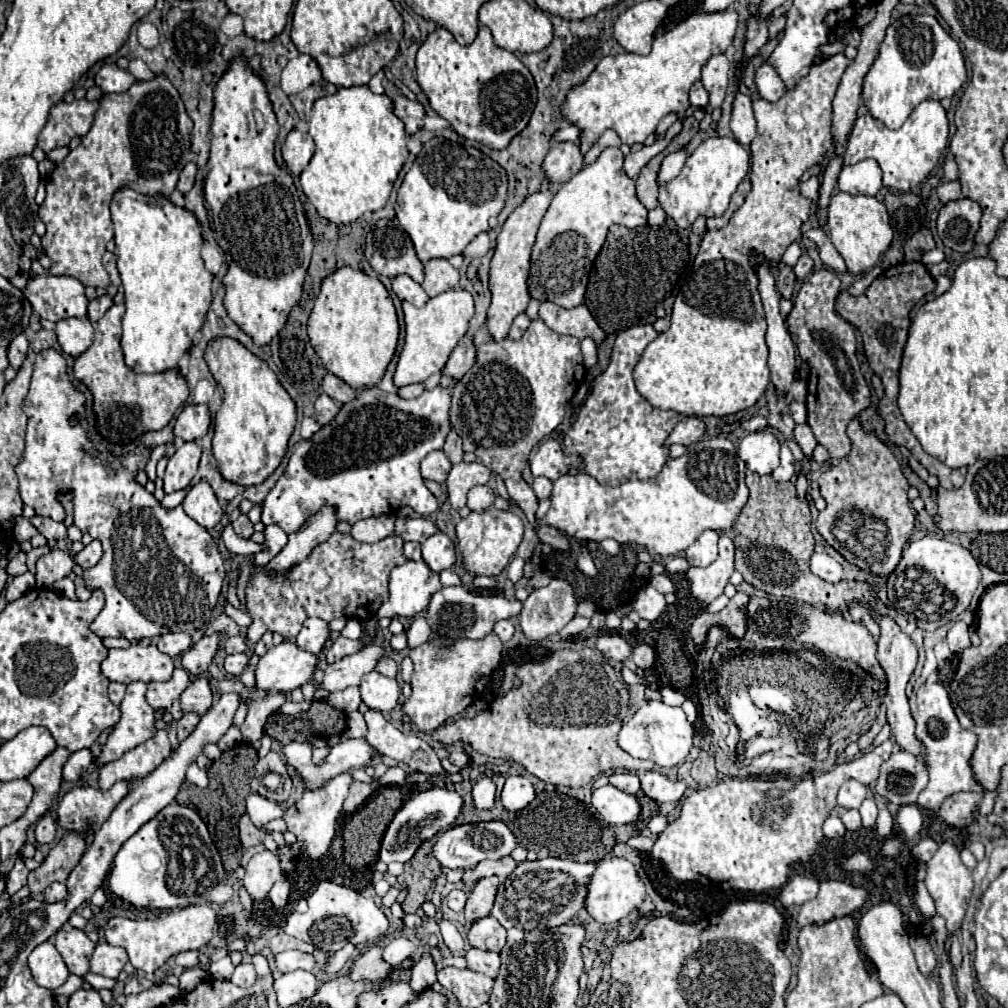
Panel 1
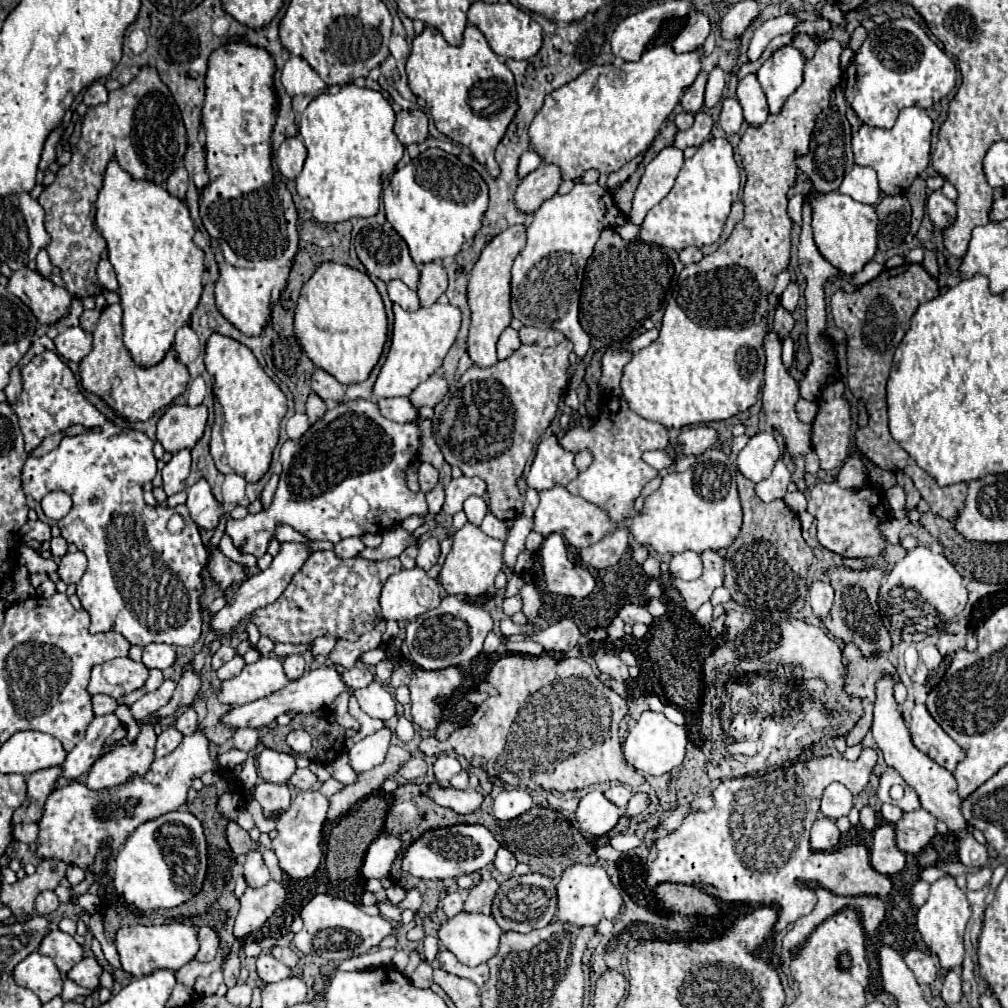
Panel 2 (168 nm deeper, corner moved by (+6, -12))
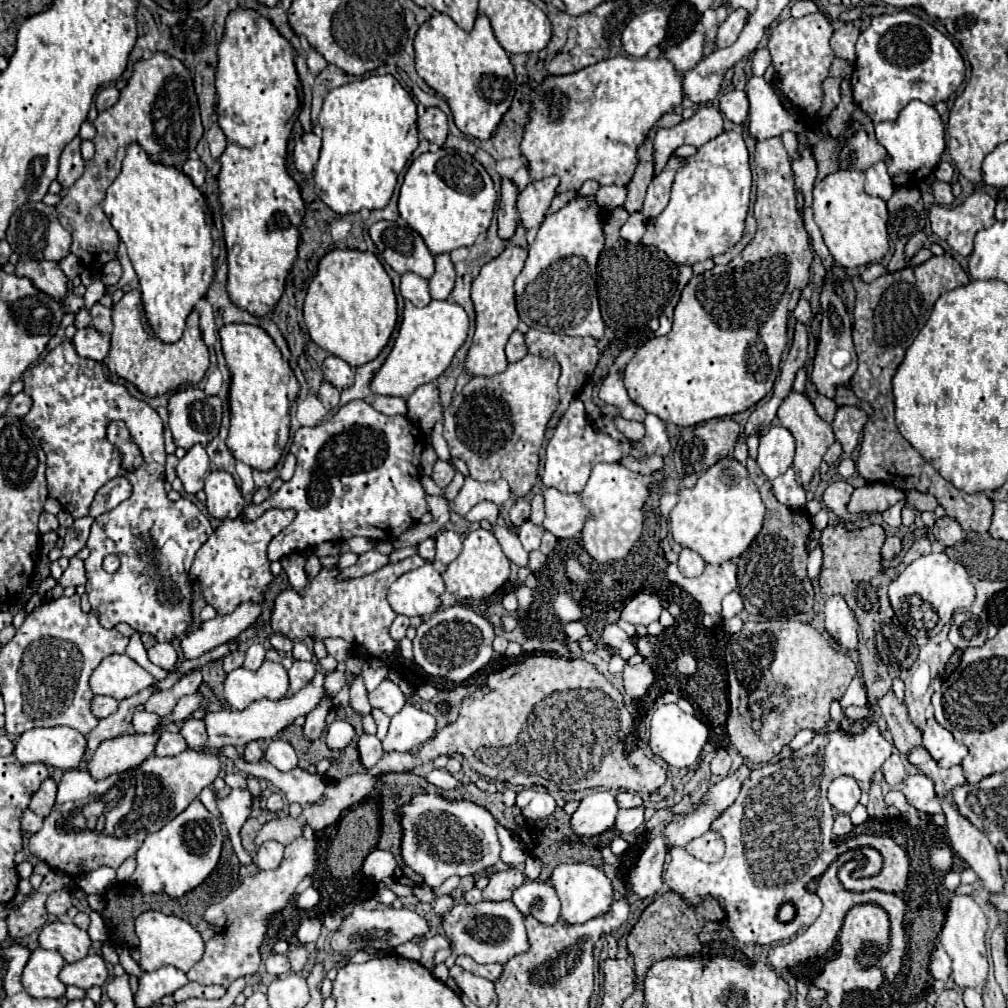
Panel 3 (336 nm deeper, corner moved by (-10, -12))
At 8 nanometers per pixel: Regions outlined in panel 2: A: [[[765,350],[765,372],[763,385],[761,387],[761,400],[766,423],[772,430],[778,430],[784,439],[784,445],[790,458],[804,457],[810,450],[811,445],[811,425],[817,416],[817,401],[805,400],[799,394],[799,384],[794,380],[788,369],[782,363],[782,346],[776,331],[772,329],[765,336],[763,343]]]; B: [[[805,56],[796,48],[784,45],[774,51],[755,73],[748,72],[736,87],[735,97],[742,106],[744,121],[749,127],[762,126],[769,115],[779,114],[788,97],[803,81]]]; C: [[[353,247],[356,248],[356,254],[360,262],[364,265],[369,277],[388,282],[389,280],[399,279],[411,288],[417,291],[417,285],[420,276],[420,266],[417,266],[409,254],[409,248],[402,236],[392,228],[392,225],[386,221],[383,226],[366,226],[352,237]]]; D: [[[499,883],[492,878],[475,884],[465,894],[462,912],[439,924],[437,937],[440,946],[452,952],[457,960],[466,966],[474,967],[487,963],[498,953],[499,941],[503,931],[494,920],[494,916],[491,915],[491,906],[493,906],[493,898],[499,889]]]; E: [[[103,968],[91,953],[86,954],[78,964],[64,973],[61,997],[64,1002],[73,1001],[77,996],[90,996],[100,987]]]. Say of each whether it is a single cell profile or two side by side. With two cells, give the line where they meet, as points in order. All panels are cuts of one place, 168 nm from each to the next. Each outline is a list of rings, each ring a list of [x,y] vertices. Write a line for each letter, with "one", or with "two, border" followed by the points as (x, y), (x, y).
A: two, border (800, 396), (794, 405), (795, 412), (803, 422), (810, 425)
B: two, border (755, 73), (757, 82), (766, 98), (769, 114)
C: one
D: two, border (462, 909), (476, 912), (490, 914)
E: two, border (64, 978), (68, 977), (79, 985), (93, 990)

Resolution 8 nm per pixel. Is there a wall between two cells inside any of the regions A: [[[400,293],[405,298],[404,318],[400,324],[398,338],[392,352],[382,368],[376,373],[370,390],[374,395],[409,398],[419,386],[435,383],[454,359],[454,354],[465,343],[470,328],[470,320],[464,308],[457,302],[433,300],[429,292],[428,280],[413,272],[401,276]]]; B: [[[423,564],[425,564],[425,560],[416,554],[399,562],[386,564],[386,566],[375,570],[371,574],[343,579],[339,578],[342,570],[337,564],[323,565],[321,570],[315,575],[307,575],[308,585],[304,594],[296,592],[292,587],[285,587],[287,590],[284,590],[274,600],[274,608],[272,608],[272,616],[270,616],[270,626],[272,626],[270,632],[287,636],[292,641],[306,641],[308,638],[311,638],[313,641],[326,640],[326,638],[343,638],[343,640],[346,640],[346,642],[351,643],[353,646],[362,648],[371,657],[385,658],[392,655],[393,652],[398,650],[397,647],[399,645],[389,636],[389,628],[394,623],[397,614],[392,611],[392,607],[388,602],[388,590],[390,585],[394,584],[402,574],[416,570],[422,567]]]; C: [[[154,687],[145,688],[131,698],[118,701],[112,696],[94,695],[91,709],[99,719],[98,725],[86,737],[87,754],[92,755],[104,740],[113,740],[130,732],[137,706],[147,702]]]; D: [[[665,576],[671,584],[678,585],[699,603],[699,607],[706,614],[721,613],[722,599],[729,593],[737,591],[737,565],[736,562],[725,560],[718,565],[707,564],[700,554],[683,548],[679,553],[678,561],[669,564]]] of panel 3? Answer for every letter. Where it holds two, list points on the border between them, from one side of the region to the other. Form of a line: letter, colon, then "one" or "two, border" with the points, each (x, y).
A: two, border (432, 298), (422, 307), (415, 305), (409, 300), (406, 301)
B: one
C: two, border (120, 701), (113, 712), (99, 719)
D: two, border (677, 563), (678, 569), (688, 577), (699, 575), (707, 564)

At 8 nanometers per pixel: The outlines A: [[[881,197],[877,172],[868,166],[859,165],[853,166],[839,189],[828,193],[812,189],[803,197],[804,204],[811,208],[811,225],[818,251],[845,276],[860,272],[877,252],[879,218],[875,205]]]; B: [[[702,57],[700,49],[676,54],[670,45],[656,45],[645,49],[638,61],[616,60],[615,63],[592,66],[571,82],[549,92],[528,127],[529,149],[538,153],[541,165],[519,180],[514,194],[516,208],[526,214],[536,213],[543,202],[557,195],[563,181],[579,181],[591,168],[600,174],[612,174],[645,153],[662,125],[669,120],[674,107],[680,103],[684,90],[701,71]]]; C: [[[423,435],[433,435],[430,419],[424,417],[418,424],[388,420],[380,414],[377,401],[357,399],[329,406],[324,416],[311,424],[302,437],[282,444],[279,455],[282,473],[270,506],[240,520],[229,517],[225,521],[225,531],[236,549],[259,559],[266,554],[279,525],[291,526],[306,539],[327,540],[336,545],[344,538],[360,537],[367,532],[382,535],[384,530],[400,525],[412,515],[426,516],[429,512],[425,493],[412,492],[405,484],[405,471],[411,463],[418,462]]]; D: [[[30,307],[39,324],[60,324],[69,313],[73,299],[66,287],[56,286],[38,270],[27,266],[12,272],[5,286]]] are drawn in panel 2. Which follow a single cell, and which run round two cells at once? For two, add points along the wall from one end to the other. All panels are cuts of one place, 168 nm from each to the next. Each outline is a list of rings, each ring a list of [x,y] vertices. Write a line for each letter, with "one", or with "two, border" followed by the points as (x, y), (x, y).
A: two, border (839, 189), (841, 193), (845, 193), (861, 203), (868, 203), (874, 206)
B: two, border (541, 165), (553, 163), (559, 169), (563, 180)
C: one
D: one

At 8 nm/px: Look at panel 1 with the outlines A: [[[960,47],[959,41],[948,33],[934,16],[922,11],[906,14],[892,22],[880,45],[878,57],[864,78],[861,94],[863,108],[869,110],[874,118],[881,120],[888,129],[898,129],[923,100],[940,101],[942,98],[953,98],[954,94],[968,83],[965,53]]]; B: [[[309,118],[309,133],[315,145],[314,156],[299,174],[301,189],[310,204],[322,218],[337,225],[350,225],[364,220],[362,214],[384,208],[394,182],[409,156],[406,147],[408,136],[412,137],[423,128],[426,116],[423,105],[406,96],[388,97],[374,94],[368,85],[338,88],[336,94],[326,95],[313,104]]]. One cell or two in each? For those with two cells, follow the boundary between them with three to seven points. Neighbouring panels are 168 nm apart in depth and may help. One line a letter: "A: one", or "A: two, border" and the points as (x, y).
A: one
B: two, border (391, 99), (392, 111), (402, 122), (404, 131), (408, 135)

